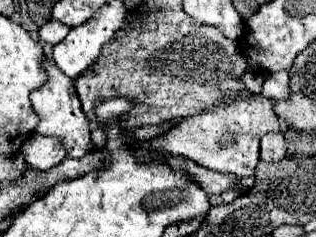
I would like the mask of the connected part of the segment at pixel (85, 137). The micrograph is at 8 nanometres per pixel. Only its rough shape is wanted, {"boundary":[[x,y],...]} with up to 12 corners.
{"boundary":[[43,59],[31,93],[35,133],[59,137],[67,157],[89,151],[91,127],[73,79]]}

